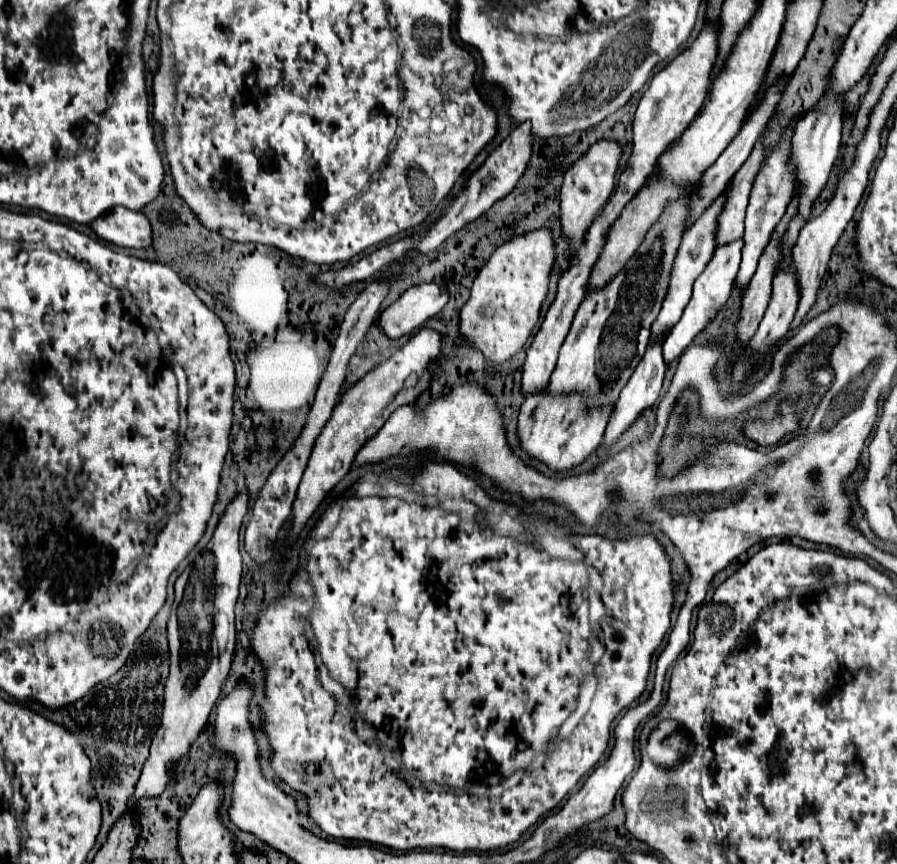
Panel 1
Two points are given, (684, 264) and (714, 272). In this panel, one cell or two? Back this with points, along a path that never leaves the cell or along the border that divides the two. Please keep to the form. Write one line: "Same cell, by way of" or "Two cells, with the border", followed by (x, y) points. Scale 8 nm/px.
Two cells, with the border (665, 342), (667, 335), (681, 320), (685, 307), (691, 300), (693, 285), (697, 277), (705, 270), (707, 263), (713, 258), (716, 248)

